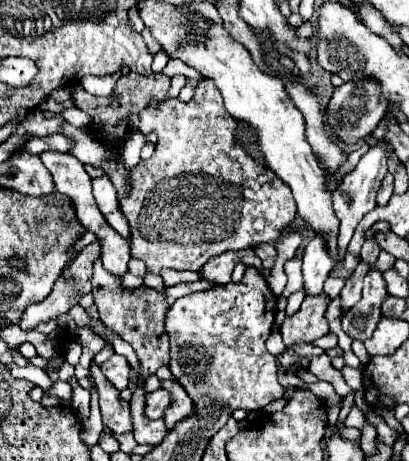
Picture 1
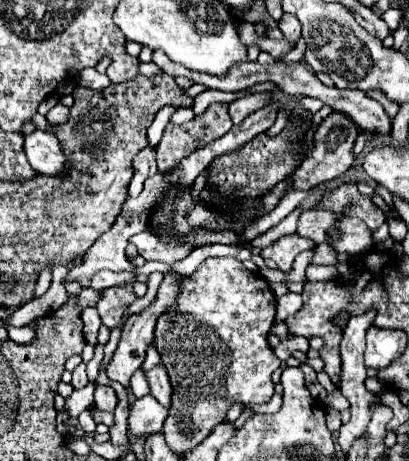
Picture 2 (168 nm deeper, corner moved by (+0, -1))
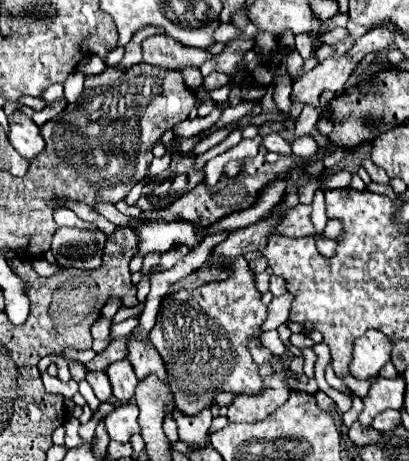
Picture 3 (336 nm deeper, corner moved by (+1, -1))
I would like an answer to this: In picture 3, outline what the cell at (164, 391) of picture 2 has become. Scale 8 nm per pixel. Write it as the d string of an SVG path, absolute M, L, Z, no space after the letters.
M130 335L126 347L128 347L126 359L132 363L138 379L148 377L150 373L156 373L162 381L166 379L166 369L164 369L164 363L160 359L160 353L152 347L148 337L138 339L136 335Z

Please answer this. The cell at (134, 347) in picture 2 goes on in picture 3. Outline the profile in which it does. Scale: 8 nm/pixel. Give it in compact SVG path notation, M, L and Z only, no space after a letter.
M122 359L122 361L116 361L112 363L108 369L106 369L106 375L112 383L112 395L118 399L118 401L130 401L134 397L134 389L136 389L136 375L132 371L132 365Z

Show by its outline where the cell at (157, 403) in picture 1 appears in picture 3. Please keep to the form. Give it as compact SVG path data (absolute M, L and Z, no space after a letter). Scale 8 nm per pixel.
M126 403L116 407L104 421L108 437L112 441L126 443L134 433L140 433L138 427L138 407L134 403Z

